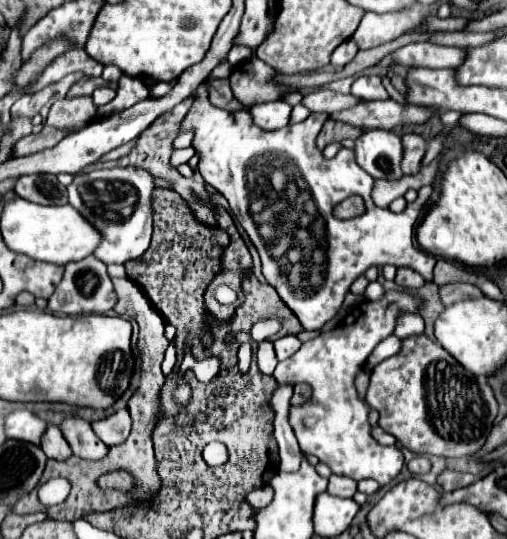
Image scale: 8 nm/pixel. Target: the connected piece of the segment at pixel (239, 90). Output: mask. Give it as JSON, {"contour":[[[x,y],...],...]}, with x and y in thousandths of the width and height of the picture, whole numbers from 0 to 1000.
{"contour":[[[495,108],[456,126],[452,156],[456,156],[460,178],[483,200],[495,200],[519,189],[558,186],[562,174],[586,171],[586,163],[546,156],[538,145],[542,145],[542,130],[535,122],[527,122],[511,108]]]}

